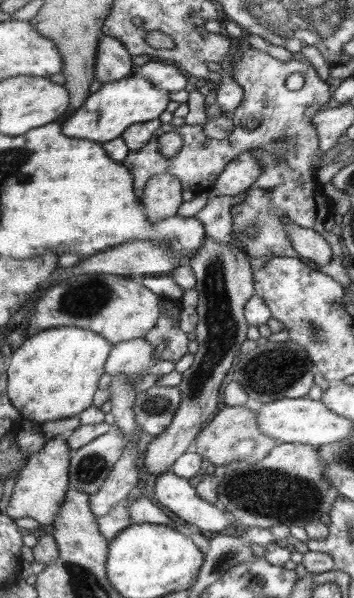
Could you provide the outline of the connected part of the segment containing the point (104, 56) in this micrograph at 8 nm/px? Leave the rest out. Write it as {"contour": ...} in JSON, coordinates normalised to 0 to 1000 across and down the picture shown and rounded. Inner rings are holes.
{"contour":[[[311,60],[282,62],[277,100],[268,107],[271,134],[314,139],[362,127],[376,119],[376,97],[345,69]]]}

